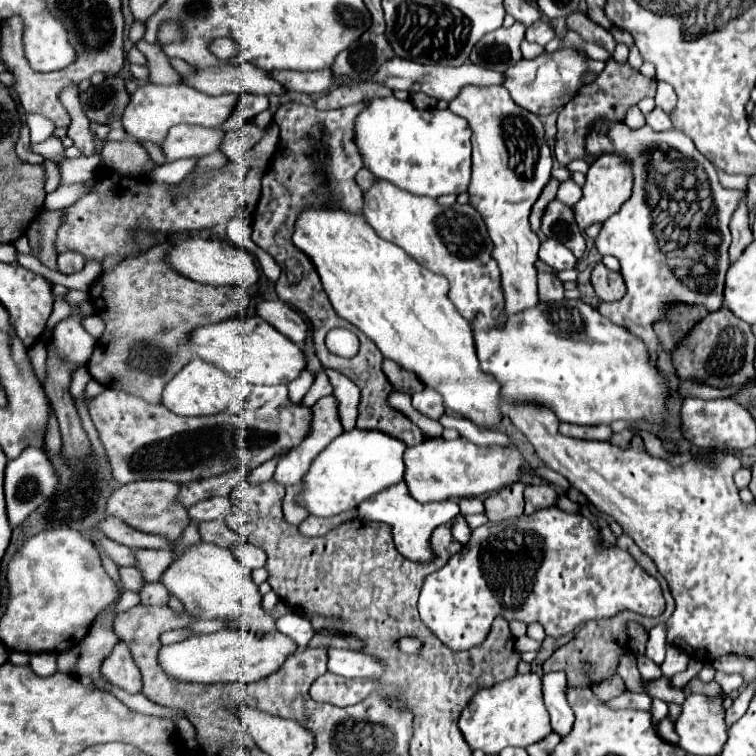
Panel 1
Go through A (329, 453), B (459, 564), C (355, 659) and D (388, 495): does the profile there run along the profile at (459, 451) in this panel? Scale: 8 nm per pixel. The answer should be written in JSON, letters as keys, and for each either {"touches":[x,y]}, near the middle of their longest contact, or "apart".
{"A":{"touches":[403,463]},"B":"apart","C":"apart","D":{"touches":[424,502]}}

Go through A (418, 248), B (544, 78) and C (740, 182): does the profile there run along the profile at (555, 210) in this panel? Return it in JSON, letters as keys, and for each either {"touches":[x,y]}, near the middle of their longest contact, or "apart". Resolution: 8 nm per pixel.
{"A":"apart","B":"apart","C":"apart"}

